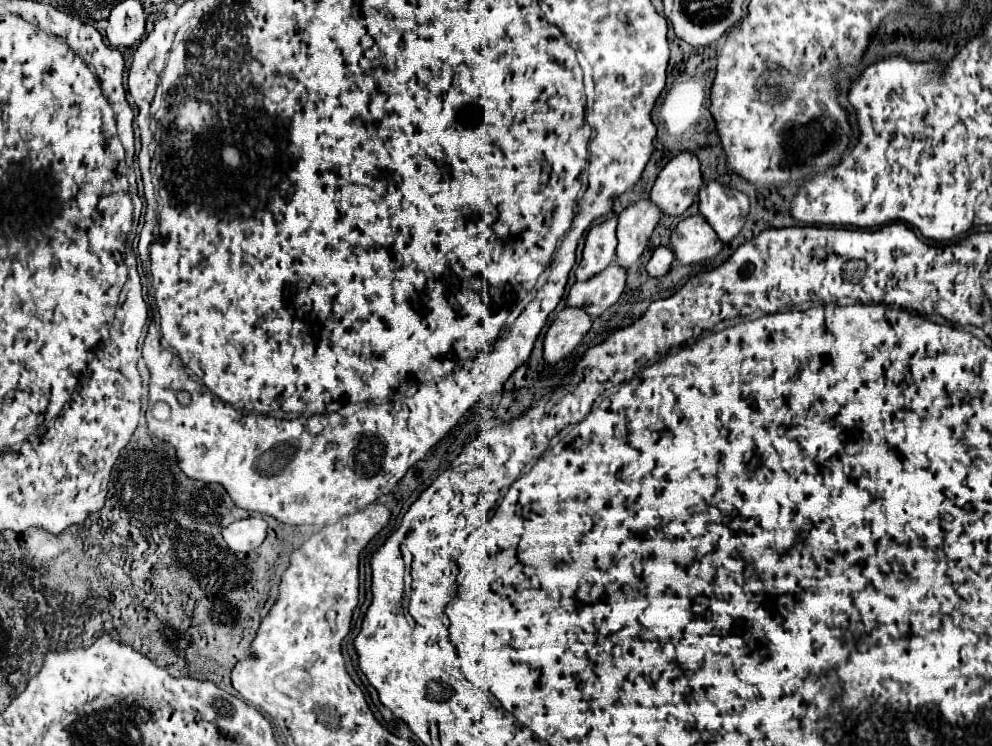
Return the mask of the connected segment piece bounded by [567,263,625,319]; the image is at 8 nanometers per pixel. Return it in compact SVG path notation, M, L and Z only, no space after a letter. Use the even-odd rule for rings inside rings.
M611 263L597 277L583 283L577 281L573 285L567 295L567 307L575 309L585 307L585 313L591 319L599 317L613 303L617 303L617 299L623 293L623 287L625 287L625 269Z

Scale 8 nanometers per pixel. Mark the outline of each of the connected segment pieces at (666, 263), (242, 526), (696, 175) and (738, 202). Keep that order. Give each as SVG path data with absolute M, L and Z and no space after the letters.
M657 247L657 249L653 251L649 263L647 263L647 273L649 273L651 277L661 277L661 275L665 275L665 273L669 271L671 263L673 263L673 253L671 253L671 249L669 249L669 247Z
M247 517L233 521L223 529L223 539L231 547L231 551L251 551L257 549L267 535L267 523L259 517Z
M681 153L671 159L651 189L651 201L669 217L683 215L701 187L699 161L691 153Z
M707 181L699 191L699 211L723 243L731 243L743 229L749 215L745 193Z

